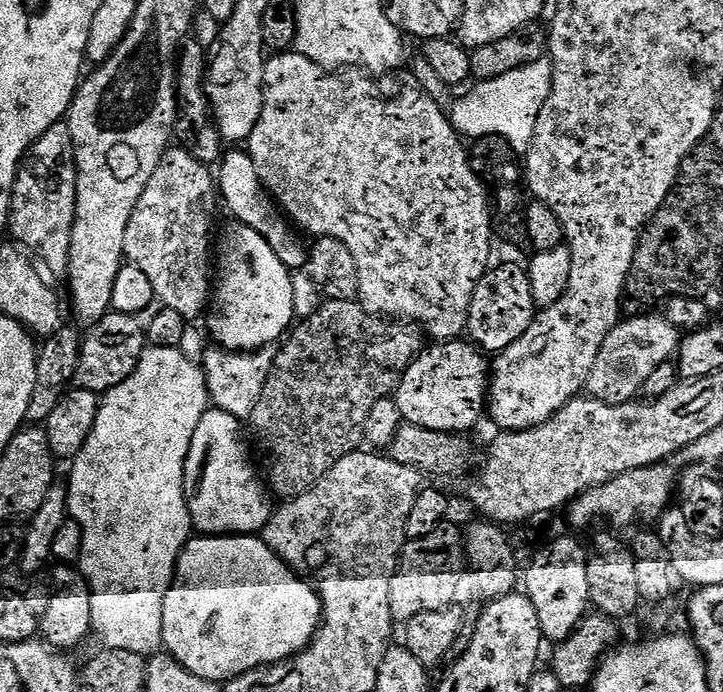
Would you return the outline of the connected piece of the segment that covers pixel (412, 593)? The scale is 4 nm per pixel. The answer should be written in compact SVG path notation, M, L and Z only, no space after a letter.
M452 522L434 529L417 540L409 539L400 555L400 566L396 570L396 578L392 583L392 616L395 621L407 622L418 614L430 610L451 608L457 603L456 595L460 592L460 583L464 580L466 569L465 533L456 529Z

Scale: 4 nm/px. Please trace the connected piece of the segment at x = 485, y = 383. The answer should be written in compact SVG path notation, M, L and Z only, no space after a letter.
M457 338L454 340L446 340L443 342L433 343L431 346L425 347L424 351L413 360L412 365L404 371L404 376L400 379L400 385L396 387L394 393L394 399L398 404L398 409L401 410L403 419L410 424L417 424L423 428L437 428L440 432L458 432L461 434L467 433L467 428L472 428L480 420L480 415L485 415L486 412L486 401L490 396L490 364L486 359L485 353L481 349L477 348L475 344L469 342L464 338Z

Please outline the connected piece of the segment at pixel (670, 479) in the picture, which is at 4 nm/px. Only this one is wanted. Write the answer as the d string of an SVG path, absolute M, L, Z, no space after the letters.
M665 462L649 468L630 470L626 474L618 474L605 484L596 488L588 488L567 505L568 520L576 528L588 528L595 520L609 520L612 524L624 528L627 524L644 526L647 520L656 520L668 508L672 495L678 492L678 470L675 463Z

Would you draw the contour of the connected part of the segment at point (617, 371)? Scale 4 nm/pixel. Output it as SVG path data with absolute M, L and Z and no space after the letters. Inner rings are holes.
M663 315L632 316L621 319L619 324L606 334L602 342L602 350L598 350L598 358L594 362L594 370L590 370L590 378L586 389L587 395L595 396L597 400L604 400L607 404L624 404L628 400L637 399L644 391L644 383L658 366L671 361L677 355L682 339L681 329L675 328Z

